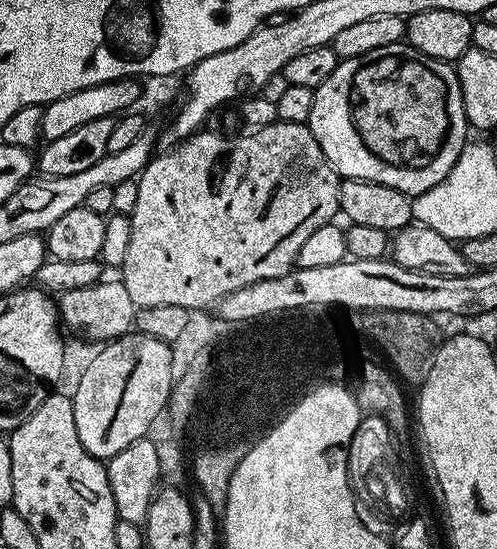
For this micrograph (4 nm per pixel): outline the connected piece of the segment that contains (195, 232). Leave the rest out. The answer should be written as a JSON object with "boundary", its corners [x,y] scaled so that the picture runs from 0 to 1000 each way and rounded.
{"boundary":[[[557,220],[545,230],[507,235],[505,244],[489,244],[483,251],[455,251],[449,244],[416,244],[402,240],[362,257],[334,277],[320,277],[306,286],[302,299],[288,308],[276,330],[276,379],[262,390],[264,421],[260,423],[260,459],[252,459],[252,474],[243,486],[243,510],[252,525],[260,525],[260,541],[274,561],[324,561],[332,556],[354,556],[382,566],[414,566],[449,548],[453,539],[477,532],[521,510],[549,510],[581,497],[594,485],[598,459],[614,446],[614,437],[638,423],[654,406],[668,403],[684,388],[682,335],[684,319],[676,317],[666,293],[646,277],[646,262],[630,248],[626,231],[616,226],[581,226]]]}

